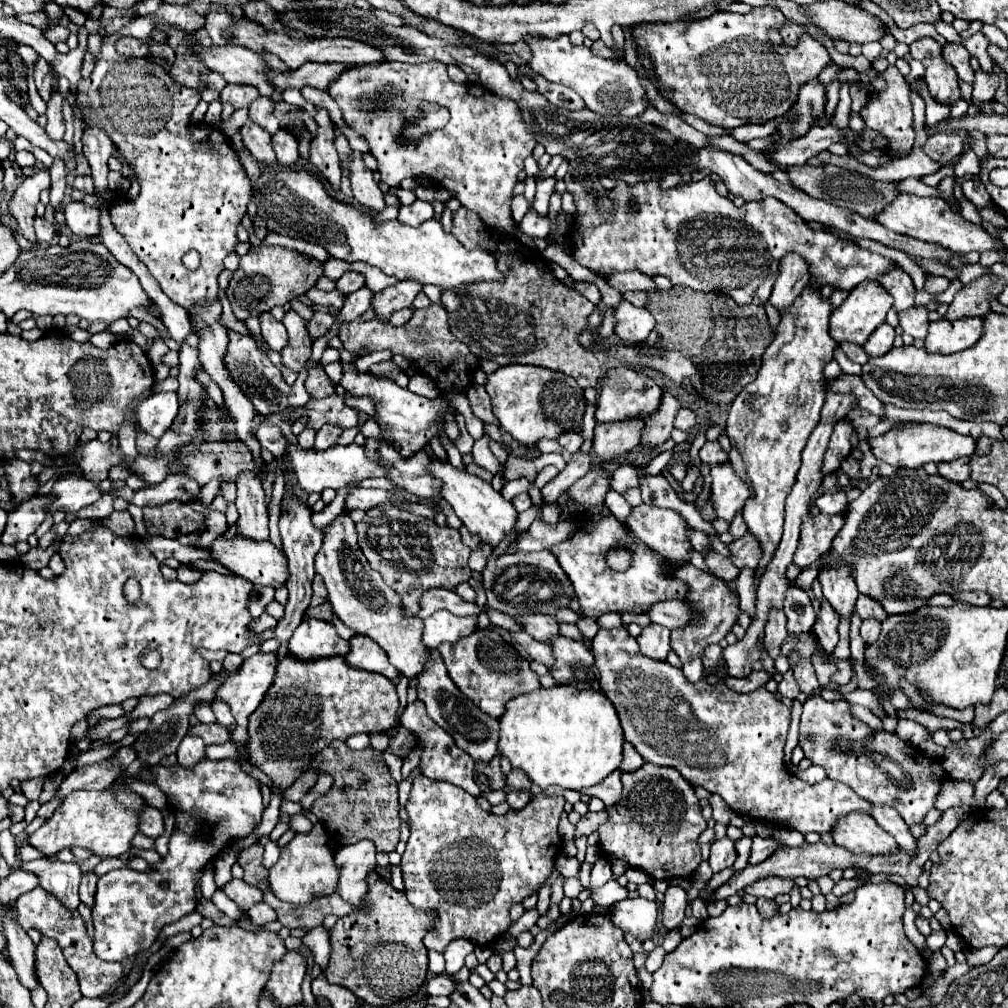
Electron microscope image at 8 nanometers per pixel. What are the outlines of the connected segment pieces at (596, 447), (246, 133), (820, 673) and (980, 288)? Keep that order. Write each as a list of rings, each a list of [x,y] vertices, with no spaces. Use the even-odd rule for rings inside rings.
[[[631,419],[631,423],[599,423],[595,427],[593,451],[601,463],[627,457],[631,449],[639,445],[643,433],[643,419]]]
[[[251,119],[241,127],[241,135],[243,135],[243,143],[245,147],[257,157],[257,161],[265,167],[273,165],[275,159],[275,151],[271,147],[271,135],[267,135],[267,131],[263,131],[263,127],[259,127],[257,123],[251,123]]]
[[[818,653],[813,655],[811,662],[815,669],[820,688],[823,689],[831,681],[832,676],[837,673],[837,667],[833,663],[822,661]]]
[[[987,273],[971,283],[967,283],[953,299],[947,309],[947,319],[965,317],[985,317],[991,311],[991,301],[997,299],[1005,289],[1005,279]]]

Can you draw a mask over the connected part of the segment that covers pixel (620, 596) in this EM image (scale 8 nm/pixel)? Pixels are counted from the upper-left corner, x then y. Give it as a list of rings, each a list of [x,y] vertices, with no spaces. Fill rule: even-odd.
[[[583,515],[575,517],[575,533],[549,551],[559,559],[565,575],[571,579],[575,595],[579,599],[581,617],[599,617],[603,613],[647,613],[647,607],[661,601],[683,601],[687,597],[687,585],[673,575],[665,559],[649,549],[645,543],[631,535],[629,527],[617,517],[603,517],[599,523],[587,521]],[[611,549],[627,549],[633,553],[633,563],[627,571],[611,571],[605,557]]]

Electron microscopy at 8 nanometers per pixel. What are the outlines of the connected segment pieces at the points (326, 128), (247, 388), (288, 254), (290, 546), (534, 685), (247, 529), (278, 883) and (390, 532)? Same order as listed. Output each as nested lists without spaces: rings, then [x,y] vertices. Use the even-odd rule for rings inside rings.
[[[315,107],[315,123],[317,123],[317,135],[311,139],[311,165],[325,175],[325,179],[333,185],[333,189],[339,189],[341,183],[341,167],[339,167],[339,155],[333,145],[335,141],[335,125],[329,117],[329,111],[323,107]]]
[[[229,329],[229,345],[227,345],[227,369],[231,371],[231,377],[235,379],[235,383],[239,383],[241,391],[251,399],[253,407],[263,413],[263,415],[271,415],[271,413],[281,413],[289,407],[301,407],[305,405],[311,397],[305,389],[305,373],[303,371],[295,385],[287,385],[279,373],[279,369],[267,359],[267,355],[259,349],[259,345],[255,343],[253,337],[249,335],[241,335],[237,331]]]
[[[253,245],[249,253],[241,257],[239,269],[233,273],[225,297],[229,299],[235,317],[239,321],[245,321],[247,317],[259,317],[259,313],[269,311],[275,305],[285,305],[287,301],[305,295],[311,287],[315,287],[321,275],[323,275],[323,261],[315,257],[307,257],[303,253],[285,247]]]
[[[285,493],[283,497],[283,515],[279,519],[279,529],[281,529],[281,541],[283,541],[283,551],[289,559],[289,581],[287,581],[287,589],[289,589],[289,603],[285,605],[285,617],[277,623],[275,627],[275,639],[279,639],[283,645],[279,649],[279,659],[287,653],[287,643],[295,631],[295,627],[303,621],[305,609],[311,603],[311,581],[315,577],[315,555],[319,553],[319,547],[323,543],[323,535],[319,529],[315,529],[311,525],[311,511],[305,503],[301,503],[297,497]]]
[[[481,629],[457,643],[443,642],[437,647],[453,683],[483,711],[491,717],[501,717],[505,703],[521,693],[539,689],[539,677],[531,671],[529,661],[521,657],[497,631]]]
[[[245,473],[237,481],[235,509],[239,513],[237,535],[247,539],[269,539],[269,519],[267,519],[267,499],[259,479],[253,473]]]
[[[315,823],[309,833],[295,833],[295,837],[281,847],[279,861],[269,869],[271,891],[277,899],[295,905],[307,905],[315,897],[335,893],[339,881],[339,869],[335,867],[335,853],[329,847],[327,833],[321,823]]]
[[[393,503],[369,509],[363,521],[357,523],[357,535],[359,547],[369,565],[401,595],[409,617],[419,613],[419,597],[423,591],[431,587],[453,589],[455,585],[471,579],[471,569],[467,565],[471,549],[463,545],[457,529],[439,527],[433,519],[415,517],[399,507],[393,507]]]

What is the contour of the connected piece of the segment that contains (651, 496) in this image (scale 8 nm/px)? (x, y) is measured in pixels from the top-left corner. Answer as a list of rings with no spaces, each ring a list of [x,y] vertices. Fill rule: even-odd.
[[[639,473],[639,489],[643,495],[643,503],[667,507],[673,511],[683,513],[683,501],[677,497],[675,489],[669,485],[669,481],[663,475],[645,475]]]

